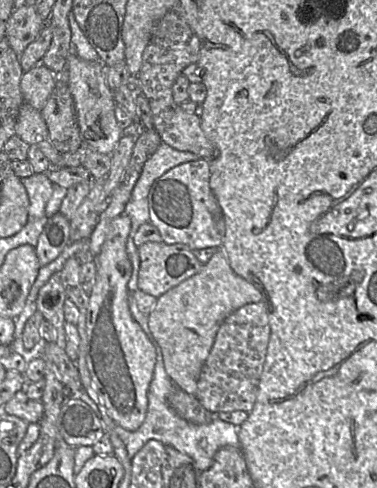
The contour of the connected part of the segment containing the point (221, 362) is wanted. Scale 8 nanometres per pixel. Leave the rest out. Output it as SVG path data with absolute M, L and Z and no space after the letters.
M263 301L246 304L223 321L197 384L196 396L205 409L213 414L230 411L249 413L252 410L259 389L270 333L267 306Z

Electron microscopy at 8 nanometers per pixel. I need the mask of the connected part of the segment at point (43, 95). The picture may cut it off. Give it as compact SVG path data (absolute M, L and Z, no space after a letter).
M42 63L25 71L20 81L24 102L41 110L55 86L57 77L56 73Z

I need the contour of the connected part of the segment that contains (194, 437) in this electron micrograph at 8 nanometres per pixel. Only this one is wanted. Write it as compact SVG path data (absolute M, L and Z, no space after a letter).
M157 344L155 346L157 357L153 378L148 389L148 407L145 420L135 431L128 431L120 426L116 426L114 430L125 444L130 459L132 459L149 440L158 440L165 446L171 446L191 457L196 469L203 472L210 468L213 463L214 455L219 449L226 446L240 447L238 436L239 427L221 421L218 418L215 418L208 424L197 425L180 418L172 411L168 406L167 396L177 386L165 370L160 348Z

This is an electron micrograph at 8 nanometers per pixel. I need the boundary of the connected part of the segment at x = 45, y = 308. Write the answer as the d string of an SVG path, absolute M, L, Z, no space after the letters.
M60 272L53 274L47 283L40 289L37 298L37 310L44 320L50 322L57 329L55 343L65 349L66 333L64 324L64 304L67 295L61 282Z

